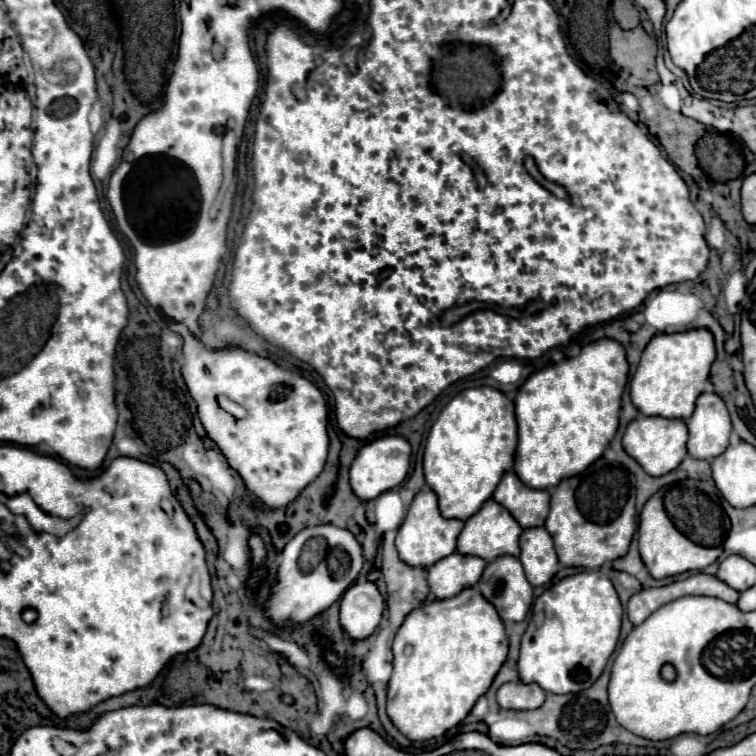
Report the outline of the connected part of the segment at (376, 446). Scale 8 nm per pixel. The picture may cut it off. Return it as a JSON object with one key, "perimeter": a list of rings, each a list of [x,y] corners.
{"perimeter":[[[384,435],[384,437],[364,443],[358,449],[358,453],[352,461],[352,467],[350,467],[350,483],[352,483],[354,493],[360,499],[374,499],[380,493],[398,487],[408,475],[410,453],[412,453],[410,443],[400,435]]]}

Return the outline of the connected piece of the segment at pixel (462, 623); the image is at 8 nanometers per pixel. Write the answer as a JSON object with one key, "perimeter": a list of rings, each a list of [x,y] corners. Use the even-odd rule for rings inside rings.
{"perimeter":[[[464,587],[450,599],[436,599],[416,607],[394,637],[394,671],[388,683],[388,717],[412,741],[444,735],[456,727],[474,707],[476,699],[488,691],[498,669],[508,655],[508,637],[494,605],[482,597],[478,587]]]}

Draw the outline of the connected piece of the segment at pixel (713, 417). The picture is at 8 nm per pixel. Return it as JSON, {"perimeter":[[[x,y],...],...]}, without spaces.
{"perimeter":[[[706,391],[696,399],[696,409],[690,419],[686,419],[690,437],[688,453],[696,459],[714,459],[728,447],[728,437],[732,431],[730,413],[724,399]]]}

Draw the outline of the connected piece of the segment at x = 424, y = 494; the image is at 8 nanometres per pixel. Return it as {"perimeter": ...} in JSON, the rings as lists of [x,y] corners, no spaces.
{"perimeter":[[[426,487],[418,491],[396,537],[396,547],[398,547],[402,561],[406,561],[408,565],[418,565],[418,567],[434,565],[434,561],[456,551],[456,539],[458,539],[458,533],[462,531],[462,525],[464,521],[460,519],[446,519],[440,515],[438,497],[432,489]]]}

